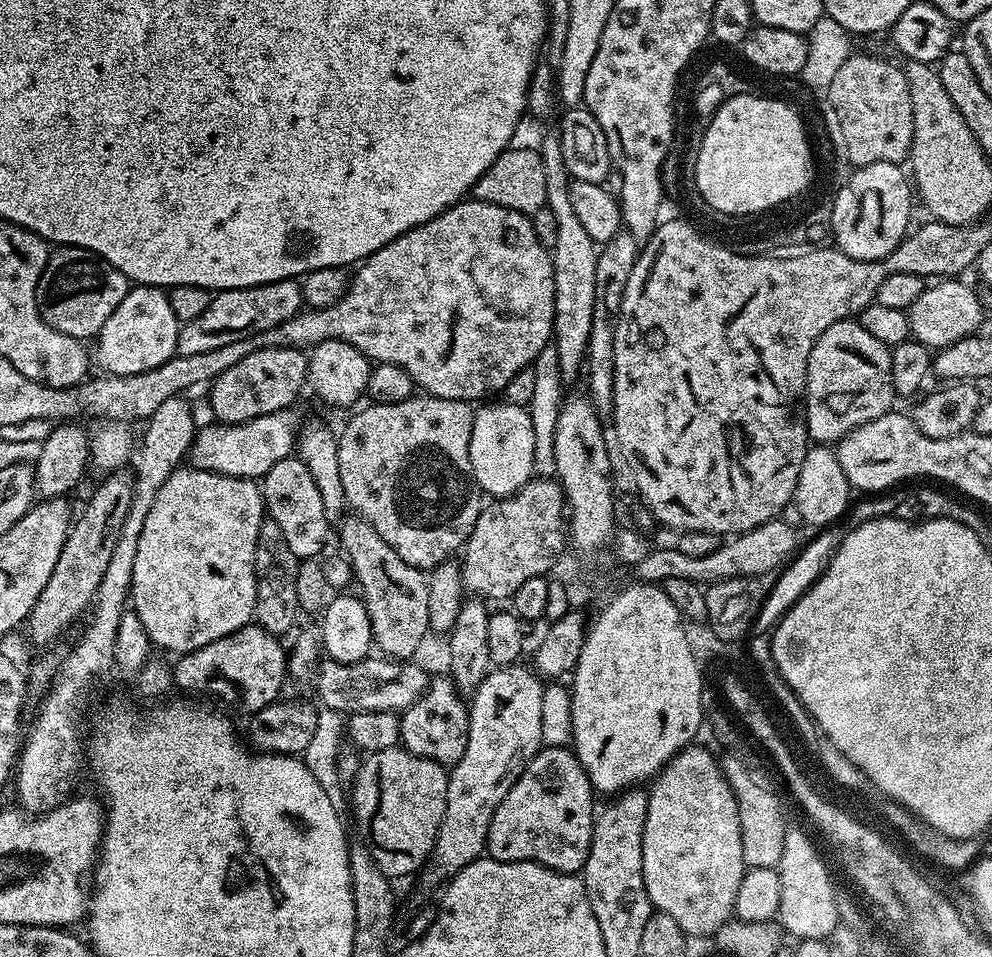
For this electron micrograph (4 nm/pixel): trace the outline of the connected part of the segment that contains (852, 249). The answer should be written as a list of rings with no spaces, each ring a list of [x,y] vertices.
[[[874,162],[865,168],[856,168],[845,179],[844,184],[836,192],[832,201],[832,226],[831,237],[835,247],[847,254],[850,258],[859,260],[885,260],[891,252],[897,248],[904,237],[910,231],[912,220],[912,198],[914,200],[914,188],[909,177],[904,177],[903,167],[900,164],[890,162]]]

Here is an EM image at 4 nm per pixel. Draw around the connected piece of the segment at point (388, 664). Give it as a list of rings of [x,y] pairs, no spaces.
[[[369,656],[356,663],[323,659],[314,676],[319,703],[328,709],[352,715],[358,712],[402,712],[421,696],[430,676],[410,660]]]

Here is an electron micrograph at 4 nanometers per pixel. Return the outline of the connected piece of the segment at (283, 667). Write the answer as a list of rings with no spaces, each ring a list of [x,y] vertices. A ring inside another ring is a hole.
[[[249,622],[244,628],[239,628],[234,634],[226,638],[218,638],[210,646],[202,646],[193,652],[183,653],[179,657],[180,661],[175,661],[175,687],[184,692],[197,692],[200,696],[213,696],[220,700],[240,700],[242,707],[248,714],[255,714],[263,710],[266,706],[275,704],[281,699],[284,688],[284,680],[289,679],[288,658],[286,644],[279,635],[268,633],[264,627],[256,622]]]

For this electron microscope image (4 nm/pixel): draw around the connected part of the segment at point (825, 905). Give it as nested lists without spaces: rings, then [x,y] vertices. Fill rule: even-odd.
[[[789,827],[786,842],[782,850],[782,858],[778,865],[782,882],[782,898],[780,899],[780,915],[778,923],[785,933],[801,940],[824,940],[836,929],[839,921],[836,903],[838,894],[832,889],[832,876],[815,848],[813,841],[802,834],[796,827]]]

